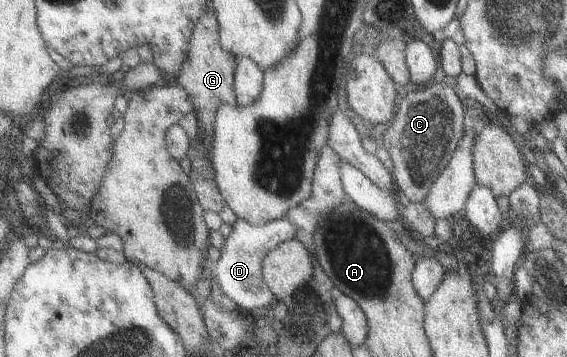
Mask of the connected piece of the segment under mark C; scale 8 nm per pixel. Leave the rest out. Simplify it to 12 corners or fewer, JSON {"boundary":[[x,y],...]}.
{"boundary":[[446,83],[411,87],[382,143],[404,202],[423,202],[465,131]]}

